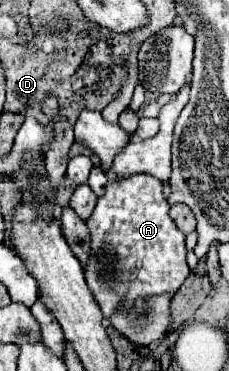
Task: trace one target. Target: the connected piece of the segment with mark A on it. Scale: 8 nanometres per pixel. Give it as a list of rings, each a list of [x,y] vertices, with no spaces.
[[[142,173],[124,181],[110,181],[104,195],[98,197],[96,209],[86,221],[90,229],[90,257],[84,277],[106,323],[116,309],[132,309],[136,301],[146,301],[154,295],[176,295],[190,275],[184,235],[176,229],[168,209],[162,181]]]

